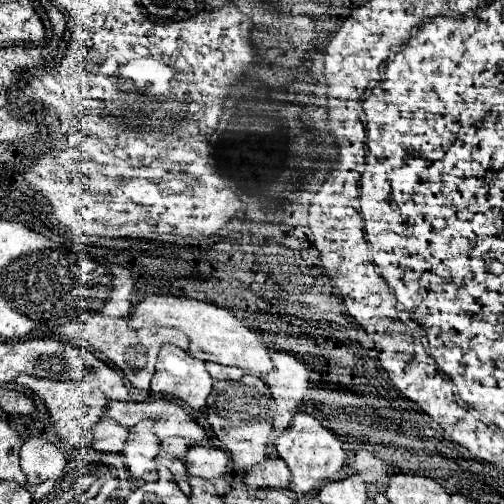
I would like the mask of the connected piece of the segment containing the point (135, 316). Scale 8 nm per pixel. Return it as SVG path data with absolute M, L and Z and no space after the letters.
M159 294L153 298L147 296L145 300L133 304L129 322L133 328L161 326L161 328L181 330L189 338L187 352L197 360L211 360L223 366L237 366L245 374L255 374L255 376L263 376L273 370L269 350L261 342L261 332L249 330L241 318L235 318L235 314L225 308L217 308L213 304L197 302L185 296Z

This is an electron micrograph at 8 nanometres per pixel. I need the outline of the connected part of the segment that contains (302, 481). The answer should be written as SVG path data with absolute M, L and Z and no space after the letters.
M303 412L295 414L291 424L277 436L275 448L279 458L285 460L285 464L291 470L289 488L305 496L309 496L311 492L315 494L345 464L345 450L341 446L341 440L333 432L323 428L321 422L315 420L311 414L303 414Z

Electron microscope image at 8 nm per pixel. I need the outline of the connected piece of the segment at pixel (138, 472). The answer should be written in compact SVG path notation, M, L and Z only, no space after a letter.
M139 422L133 428L129 428L129 438L119 454L127 458L127 470L131 478L141 478L141 480L155 480L155 464L151 464L159 452L159 442L157 436L151 434L153 422Z

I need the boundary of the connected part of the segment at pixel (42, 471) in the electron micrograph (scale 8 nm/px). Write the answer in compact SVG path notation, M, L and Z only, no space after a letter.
M45 436L29 438L19 452L21 470L31 486L39 486L49 478L57 478L65 468L65 454Z

